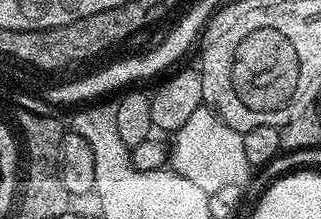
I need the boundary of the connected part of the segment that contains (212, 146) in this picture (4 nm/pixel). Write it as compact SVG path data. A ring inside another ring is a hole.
M202 107L198 111L194 111L194 115L190 115L182 128L180 128L170 141L170 165L176 170L178 175L182 175L186 179L190 179L190 183L202 187L202 191L210 194L223 186L230 184L238 184L243 186L250 172L250 166L246 159L245 148L243 147L243 139L240 132L234 127L230 127L223 121L220 116L207 107Z

